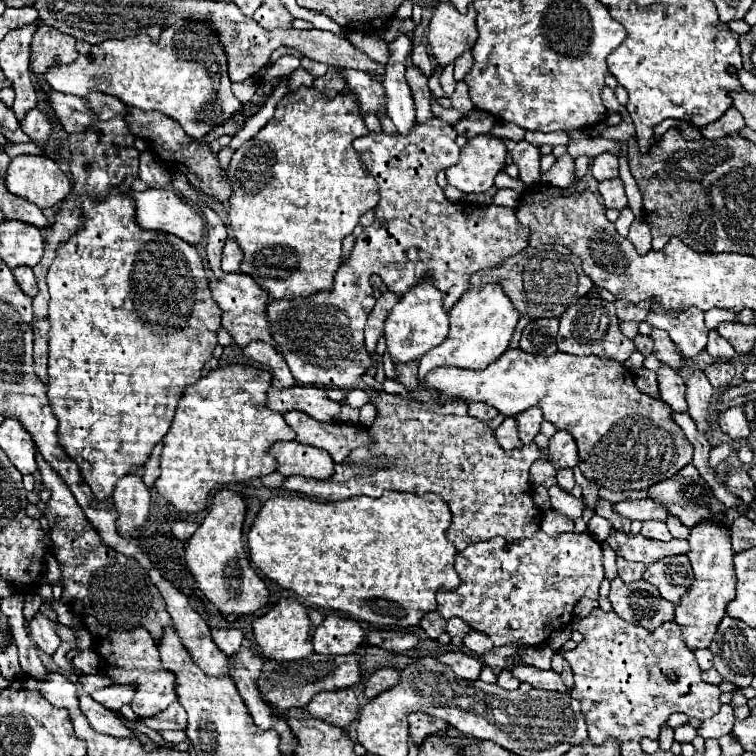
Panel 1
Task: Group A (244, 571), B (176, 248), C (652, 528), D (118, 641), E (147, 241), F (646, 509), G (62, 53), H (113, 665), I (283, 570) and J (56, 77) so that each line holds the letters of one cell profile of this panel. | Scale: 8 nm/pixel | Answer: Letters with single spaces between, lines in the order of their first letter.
A
B E
C
D H
F
G
I
J

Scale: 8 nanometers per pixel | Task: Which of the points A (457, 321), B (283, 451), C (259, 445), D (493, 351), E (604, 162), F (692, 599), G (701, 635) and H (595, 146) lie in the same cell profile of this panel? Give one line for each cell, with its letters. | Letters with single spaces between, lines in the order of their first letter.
A D
B
C
E
F G
H

